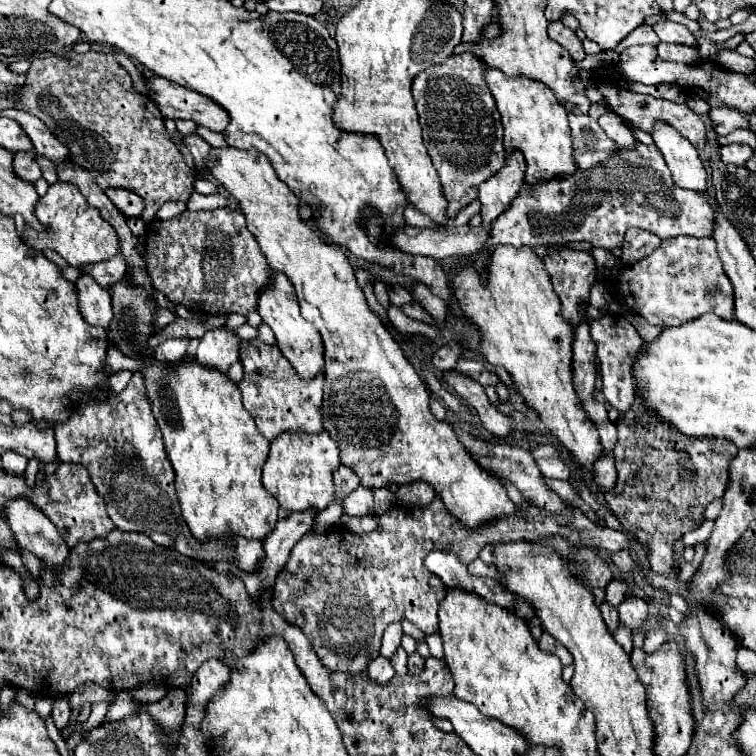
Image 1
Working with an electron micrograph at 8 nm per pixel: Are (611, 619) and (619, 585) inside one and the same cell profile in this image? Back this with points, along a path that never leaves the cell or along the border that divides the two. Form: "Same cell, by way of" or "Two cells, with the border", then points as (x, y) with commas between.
Two cells, with the border (605, 600), (617, 608)

